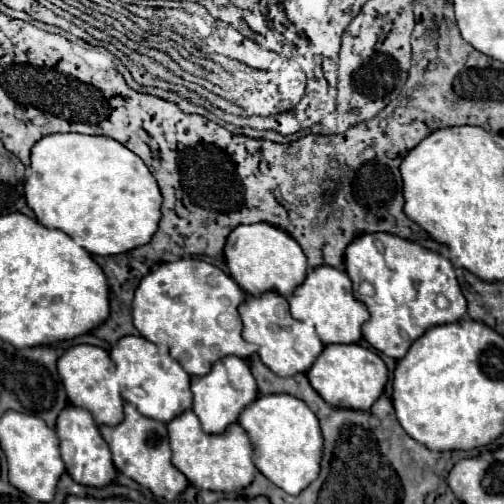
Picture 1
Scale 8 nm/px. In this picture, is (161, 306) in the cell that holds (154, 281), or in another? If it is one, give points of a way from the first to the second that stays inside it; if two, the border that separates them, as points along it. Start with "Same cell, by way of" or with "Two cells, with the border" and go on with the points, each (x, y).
Same cell, by way of (158, 300)

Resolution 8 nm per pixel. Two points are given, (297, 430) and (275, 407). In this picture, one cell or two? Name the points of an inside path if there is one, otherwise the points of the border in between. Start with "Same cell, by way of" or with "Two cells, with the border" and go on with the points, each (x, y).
Same cell, by way of (292, 432)

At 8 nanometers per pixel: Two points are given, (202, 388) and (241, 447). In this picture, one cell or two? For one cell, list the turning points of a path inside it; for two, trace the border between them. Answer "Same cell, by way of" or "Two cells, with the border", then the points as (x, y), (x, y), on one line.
Two cells, with the border (191, 409), (199, 418), (203, 430), (209, 434), (221, 434), (221, 432), (227, 429), (229, 424), (234, 424), (238, 421)

